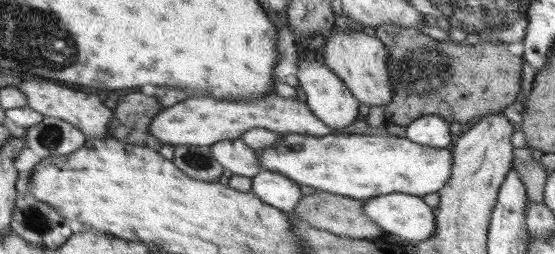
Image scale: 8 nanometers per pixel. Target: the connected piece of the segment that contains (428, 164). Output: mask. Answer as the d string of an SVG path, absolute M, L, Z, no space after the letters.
M331 132L326 136L304 136L286 133L281 134L278 144L256 150L256 155L261 169L278 171L316 190L364 201L392 193L424 197L438 192L452 172L452 151L448 147L434 148L389 134L335 135Z

